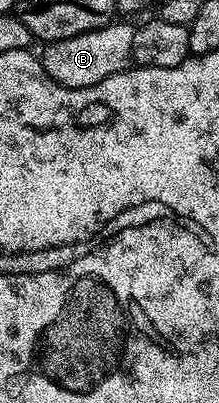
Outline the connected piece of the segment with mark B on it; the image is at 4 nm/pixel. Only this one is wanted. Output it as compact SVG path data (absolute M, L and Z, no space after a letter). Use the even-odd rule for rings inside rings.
M112 21L105 24L100 31L86 31L77 37L65 37L61 41L46 44L42 48L43 55L41 54L45 73L63 87L81 89L89 85L97 85L105 81L105 77L127 70L132 66L131 50L135 32L135 27L127 23L130 22Z

